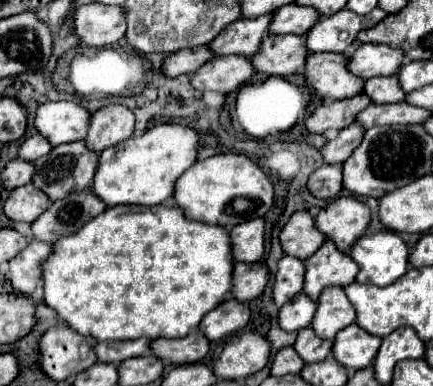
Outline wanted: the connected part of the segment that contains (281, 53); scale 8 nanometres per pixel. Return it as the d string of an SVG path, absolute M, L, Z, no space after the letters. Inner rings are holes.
M269 34L263 40L261 50L251 60L257 72L263 72L267 76L289 76L305 68L305 56L309 56L309 50L305 48L305 36ZM297 60L299 60L299 66L297 66Z

